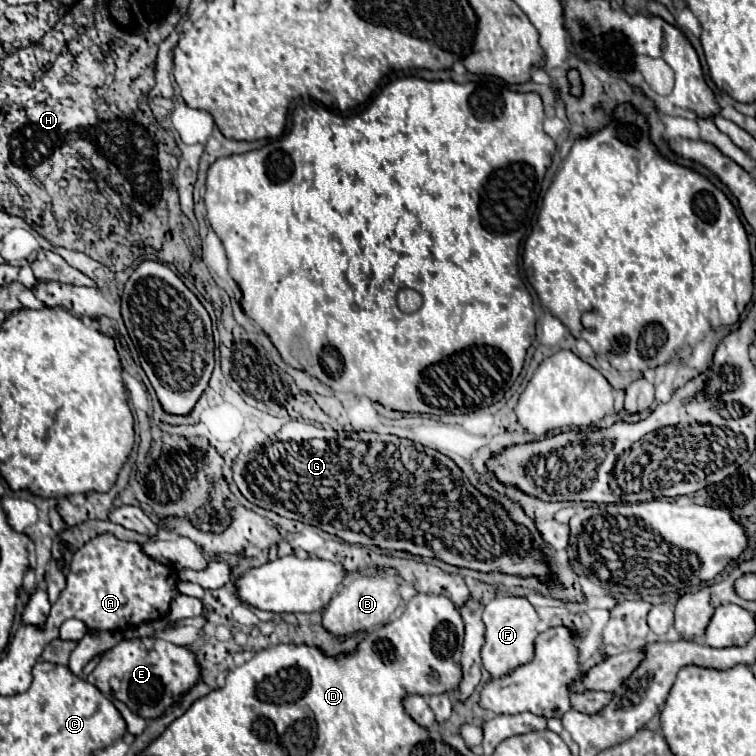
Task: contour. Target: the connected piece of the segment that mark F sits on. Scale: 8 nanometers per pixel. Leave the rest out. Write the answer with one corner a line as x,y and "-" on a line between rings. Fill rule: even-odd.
505,596
495,598
483,608
483,622
485,622
485,646
481,650
483,668
491,674
491,678
503,678
511,674
515,668
533,660
533,646
537,638
537,624
539,616
535,608
521,596

